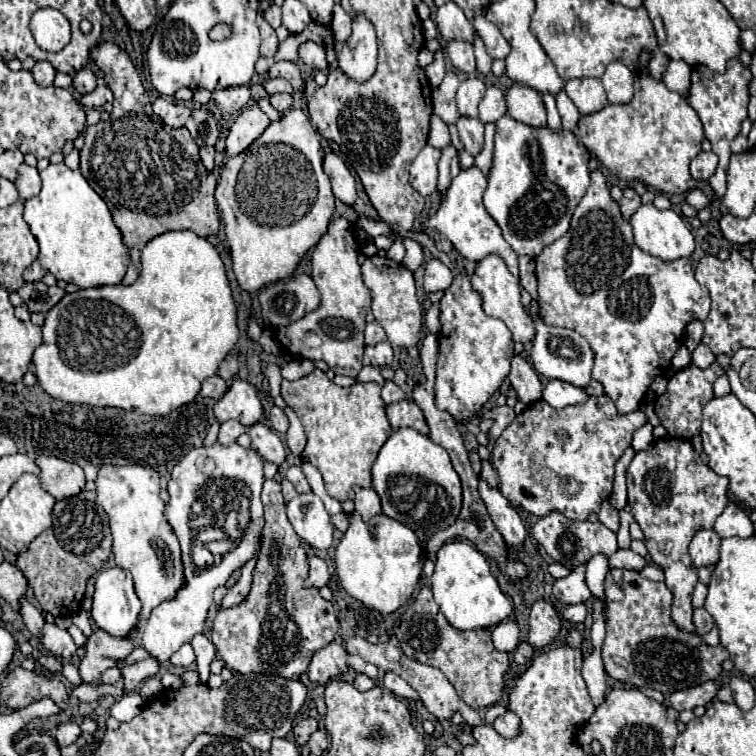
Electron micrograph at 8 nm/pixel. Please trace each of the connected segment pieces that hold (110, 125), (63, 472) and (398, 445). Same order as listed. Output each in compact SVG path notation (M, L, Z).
M104 42L98 48L94 48L92 60L104 72L106 84L114 92L114 110L110 112L108 120L100 120L98 124L86 128L86 144L80 150L80 172L94 188L94 192L100 194L102 200L106 200L114 216L114 222L122 230L124 244L132 252L132 262L128 266L128 272L122 284L134 284L140 274L140 250L152 238L168 230L186 230L186 228L198 232L198 236L210 236L218 232L220 218L218 218L216 200L214 200L216 178L212 172L204 168L198 156L198 146L192 140L188 128L166 128L166 124L162 124L162 120L154 116L150 98L142 86L142 80L124 50L120 50L112 42Z
M38 456L36 464L40 466L42 488L56 500L76 496L84 490L84 472L78 464L58 460L54 456Z
M412 428L394 430L392 436L386 440L386 444L380 448L380 454L372 466L372 484L382 500L382 512L412 528L422 542L428 540L432 534L452 526L462 508L462 484L450 462L448 452L440 444L434 444L428 436Z

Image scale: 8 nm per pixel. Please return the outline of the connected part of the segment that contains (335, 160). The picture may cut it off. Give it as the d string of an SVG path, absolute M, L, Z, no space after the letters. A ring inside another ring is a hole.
M326 152L324 168L326 168L326 172L330 174L334 196L336 196L342 204L354 206L356 202L356 181L354 176L350 174L350 170L346 168L346 164L344 164L336 154Z

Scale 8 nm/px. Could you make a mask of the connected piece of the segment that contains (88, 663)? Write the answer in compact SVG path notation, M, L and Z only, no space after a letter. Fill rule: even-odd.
M94 630L94 634L86 642L86 656L80 662L80 676L86 684L100 684L100 674L106 668L116 666L116 658L124 658L134 650L136 632L126 636L126 640L118 640L102 630Z

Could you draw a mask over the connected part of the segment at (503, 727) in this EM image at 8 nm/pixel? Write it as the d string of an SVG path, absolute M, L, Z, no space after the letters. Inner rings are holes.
M506 710L506 714L504 714L504 716L500 716L500 718L496 718L496 720L494 720L492 728L494 728L498 734L502 734L502 736L510 738L510 736L516 736L516 734L518 734L520 720L518 720L518 716L516 716L514 712Z

